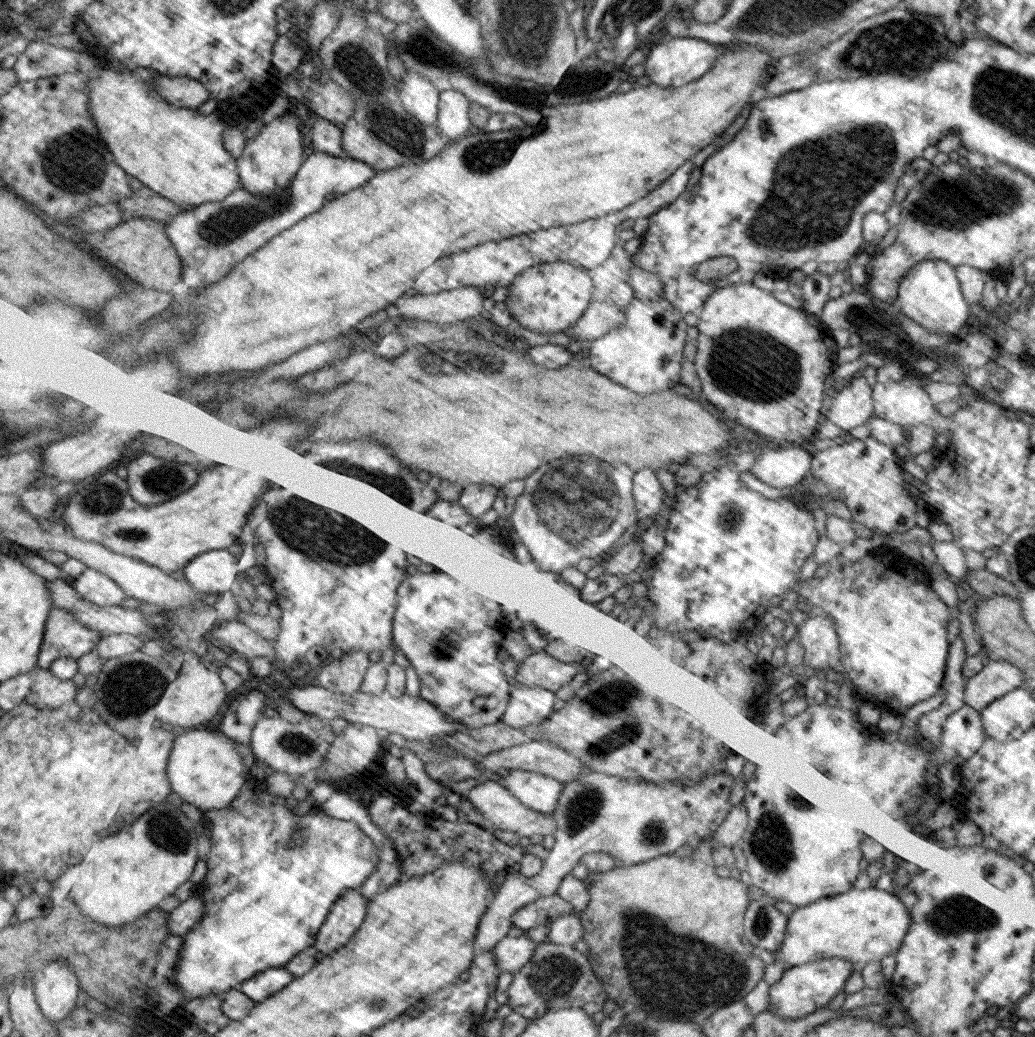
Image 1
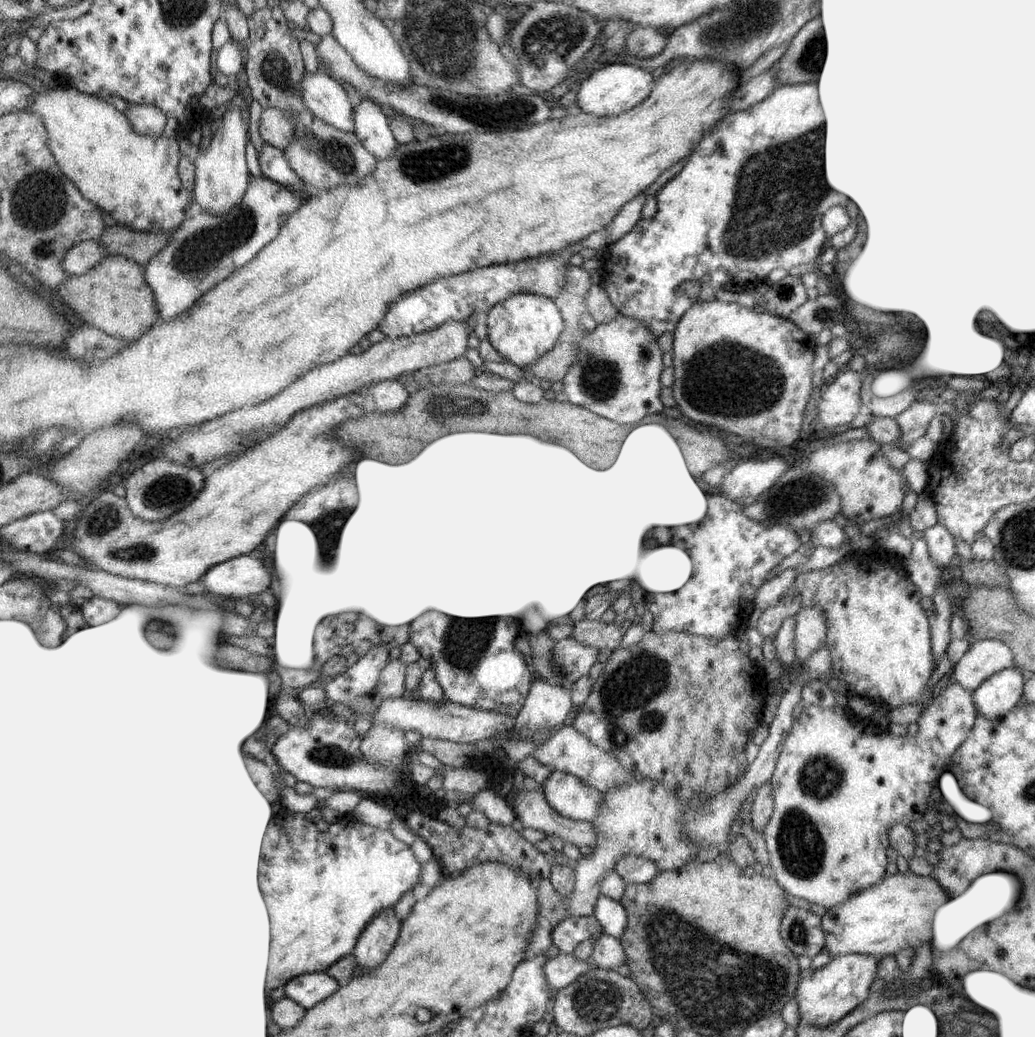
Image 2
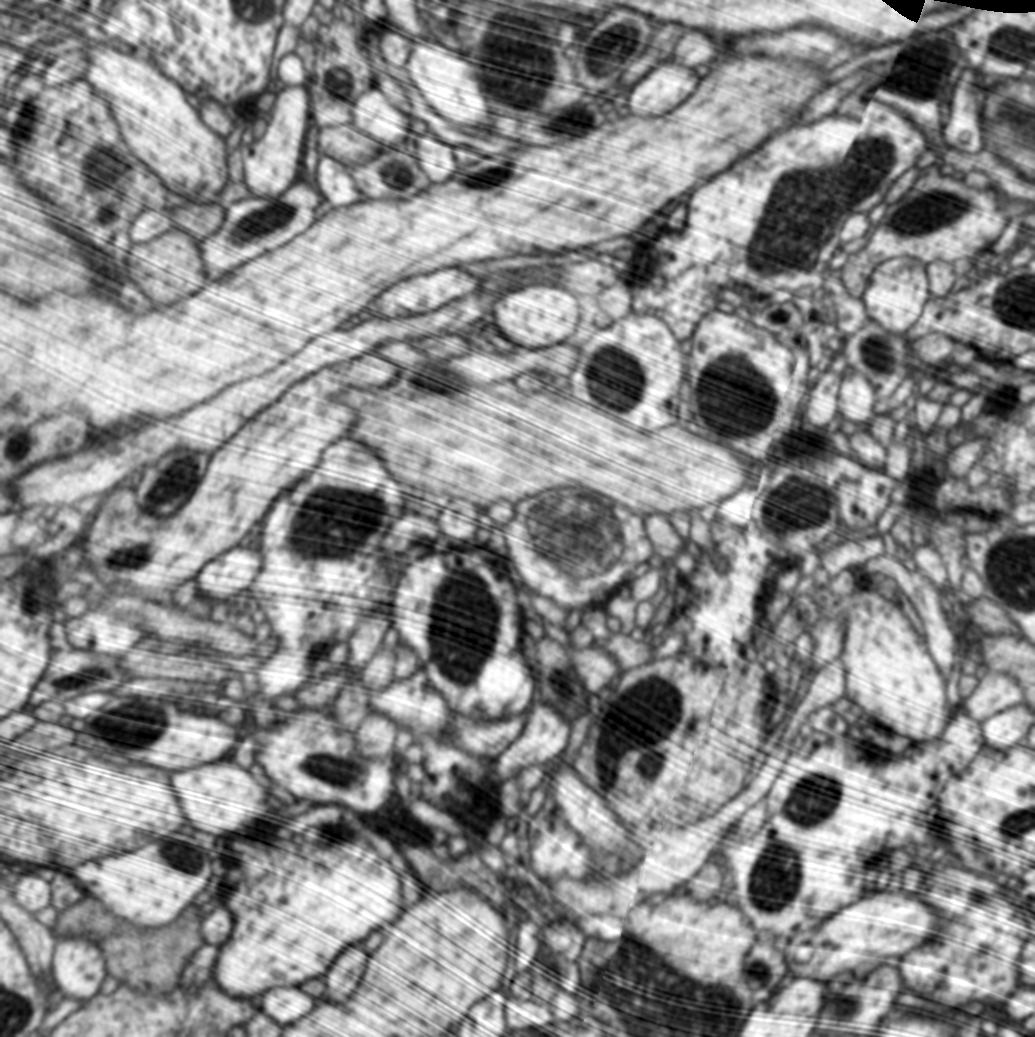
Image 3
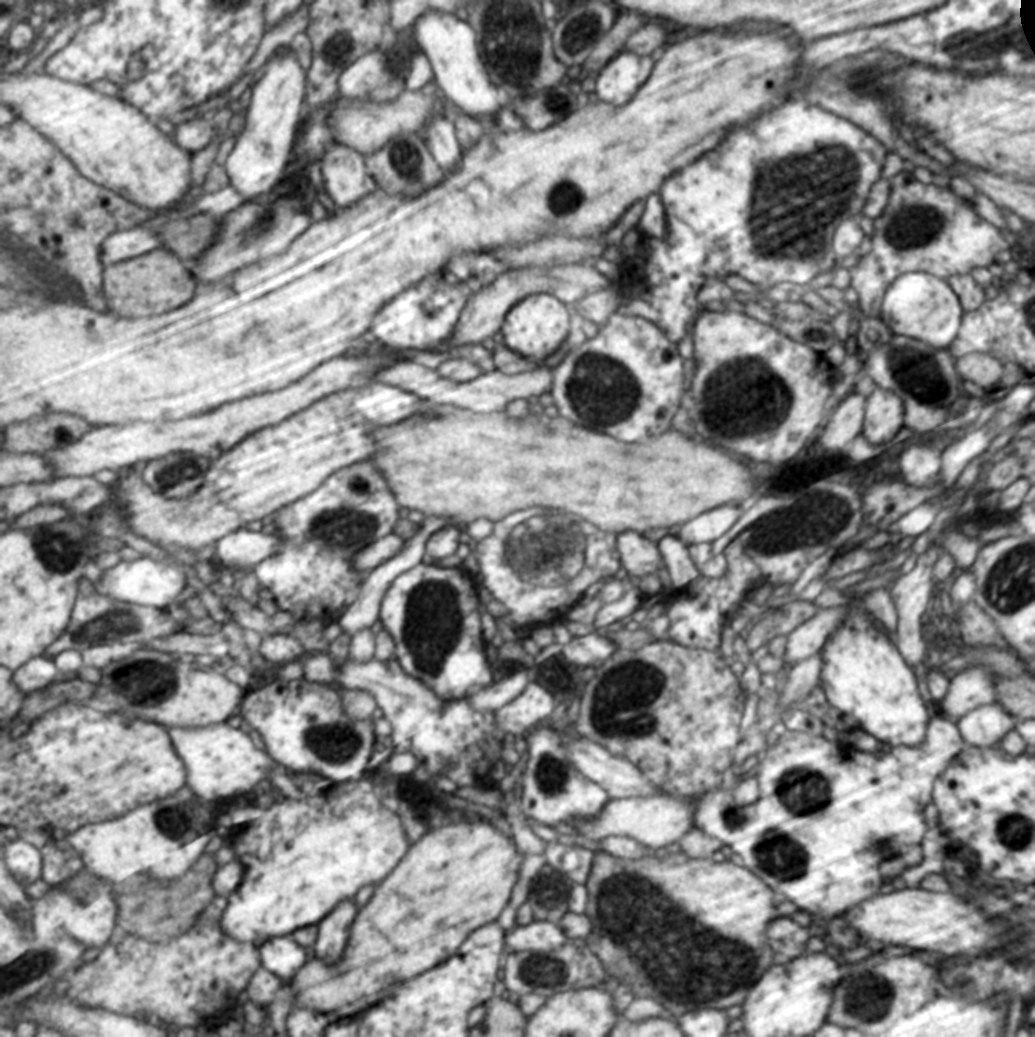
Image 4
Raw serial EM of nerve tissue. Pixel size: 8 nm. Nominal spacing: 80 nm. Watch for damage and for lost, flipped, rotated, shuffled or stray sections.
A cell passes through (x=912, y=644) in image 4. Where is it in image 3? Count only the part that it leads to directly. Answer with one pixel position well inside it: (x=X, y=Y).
(x=922, y=593)

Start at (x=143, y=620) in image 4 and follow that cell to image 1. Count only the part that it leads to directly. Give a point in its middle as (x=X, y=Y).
(x=67, y=638)

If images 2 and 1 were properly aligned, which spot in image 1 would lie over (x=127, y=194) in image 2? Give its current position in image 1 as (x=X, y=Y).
(x=163, y=164)

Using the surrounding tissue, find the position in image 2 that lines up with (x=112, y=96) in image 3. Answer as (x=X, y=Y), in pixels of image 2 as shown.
(x=42, y=128)

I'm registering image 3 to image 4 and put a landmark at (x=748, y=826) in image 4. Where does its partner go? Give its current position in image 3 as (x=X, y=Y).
(x=750, y=853)

